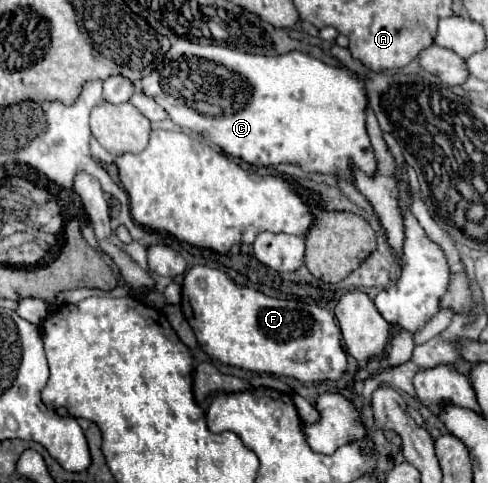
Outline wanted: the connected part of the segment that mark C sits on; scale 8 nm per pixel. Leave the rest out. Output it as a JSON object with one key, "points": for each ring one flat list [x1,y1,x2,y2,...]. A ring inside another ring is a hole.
{"points":[[179,39,165,55,161,69,155,69,141,79,141,87,147,97,155,99,155,103,167,111,173,123,197,131,227,155,235,155,249,165,269,167,279,163,299,163,305,171,335,173,349,179,353,159,357,169,375,173,375,157,365,131,367,91,363,79,355,77,345,67,325,65,307,53,291,51,269,57]]}

